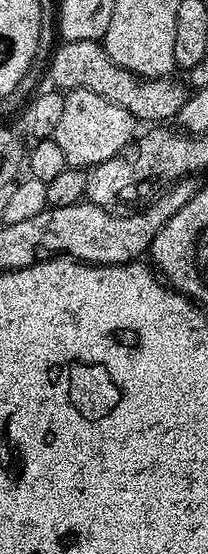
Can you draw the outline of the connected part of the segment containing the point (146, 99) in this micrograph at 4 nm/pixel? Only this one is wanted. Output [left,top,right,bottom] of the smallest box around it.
[46,41,190,121]

